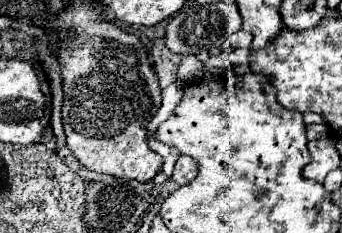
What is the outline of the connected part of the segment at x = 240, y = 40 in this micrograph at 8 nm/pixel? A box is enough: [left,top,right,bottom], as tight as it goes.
[222,30,252,50]

